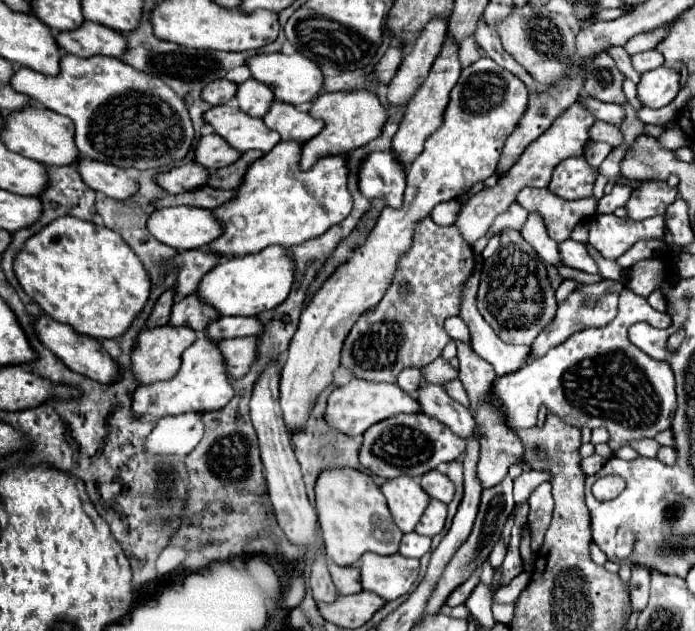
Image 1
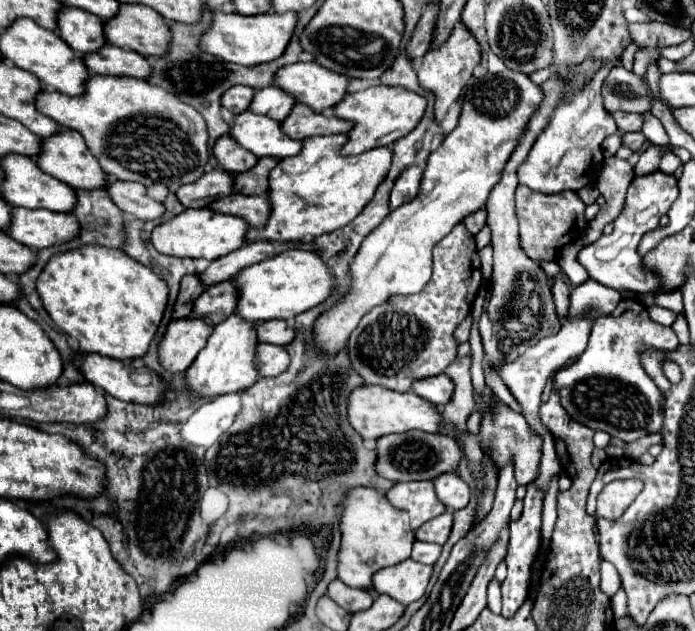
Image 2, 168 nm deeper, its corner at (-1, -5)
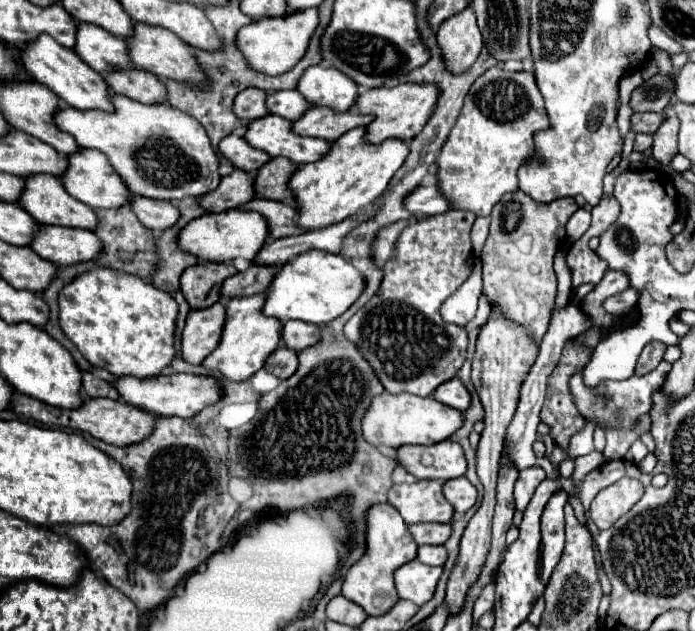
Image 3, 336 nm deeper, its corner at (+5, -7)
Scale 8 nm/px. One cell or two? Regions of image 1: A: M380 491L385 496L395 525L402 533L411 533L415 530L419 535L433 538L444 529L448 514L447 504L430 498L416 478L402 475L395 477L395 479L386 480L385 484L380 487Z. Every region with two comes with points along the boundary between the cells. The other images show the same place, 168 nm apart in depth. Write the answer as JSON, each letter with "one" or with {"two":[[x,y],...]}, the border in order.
{"A":{"two":[[430,498],[414,527],[415,529]]}}

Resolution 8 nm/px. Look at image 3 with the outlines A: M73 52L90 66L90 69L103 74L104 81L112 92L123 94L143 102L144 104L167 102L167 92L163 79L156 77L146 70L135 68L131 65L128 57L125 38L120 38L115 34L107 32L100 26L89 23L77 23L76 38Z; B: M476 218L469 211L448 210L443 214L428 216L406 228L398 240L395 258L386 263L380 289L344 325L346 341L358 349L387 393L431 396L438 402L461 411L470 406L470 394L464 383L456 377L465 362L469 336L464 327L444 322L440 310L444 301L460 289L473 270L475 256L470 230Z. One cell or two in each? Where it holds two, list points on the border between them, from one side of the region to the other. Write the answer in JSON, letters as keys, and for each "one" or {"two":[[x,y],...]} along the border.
{"A":{"two":[[132,66],[129,68],[111,69],[103,75]]},"B":{"two":[[455,377],[440,383],[431,395]]}}

